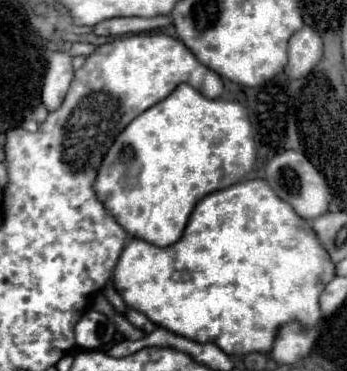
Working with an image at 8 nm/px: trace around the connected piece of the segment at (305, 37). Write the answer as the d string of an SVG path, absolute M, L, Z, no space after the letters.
M304 26L288 40L288 64L284 72L288 78L302 78L312 72L320 58L322 38L310 26Z

